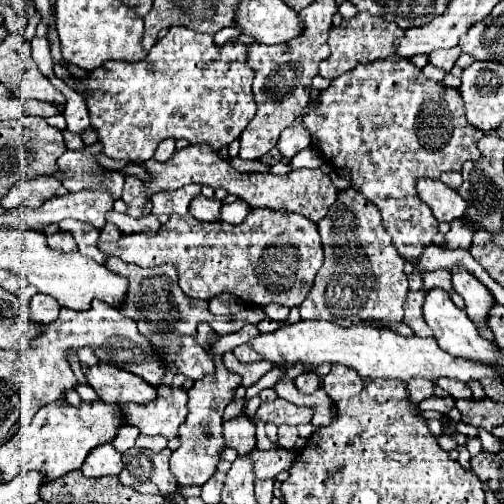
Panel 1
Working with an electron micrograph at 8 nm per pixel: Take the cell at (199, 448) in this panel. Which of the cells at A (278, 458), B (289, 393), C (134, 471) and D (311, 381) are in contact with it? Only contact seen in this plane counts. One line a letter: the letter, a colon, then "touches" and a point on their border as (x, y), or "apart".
A: apart
B: apart
C: touches (171, 471)
D: apart

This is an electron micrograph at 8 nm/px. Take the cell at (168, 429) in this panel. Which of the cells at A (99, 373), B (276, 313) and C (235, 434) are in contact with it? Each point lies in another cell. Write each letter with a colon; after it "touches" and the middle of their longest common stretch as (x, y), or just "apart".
A: touches (144, 404)
B: apart
C: apart

